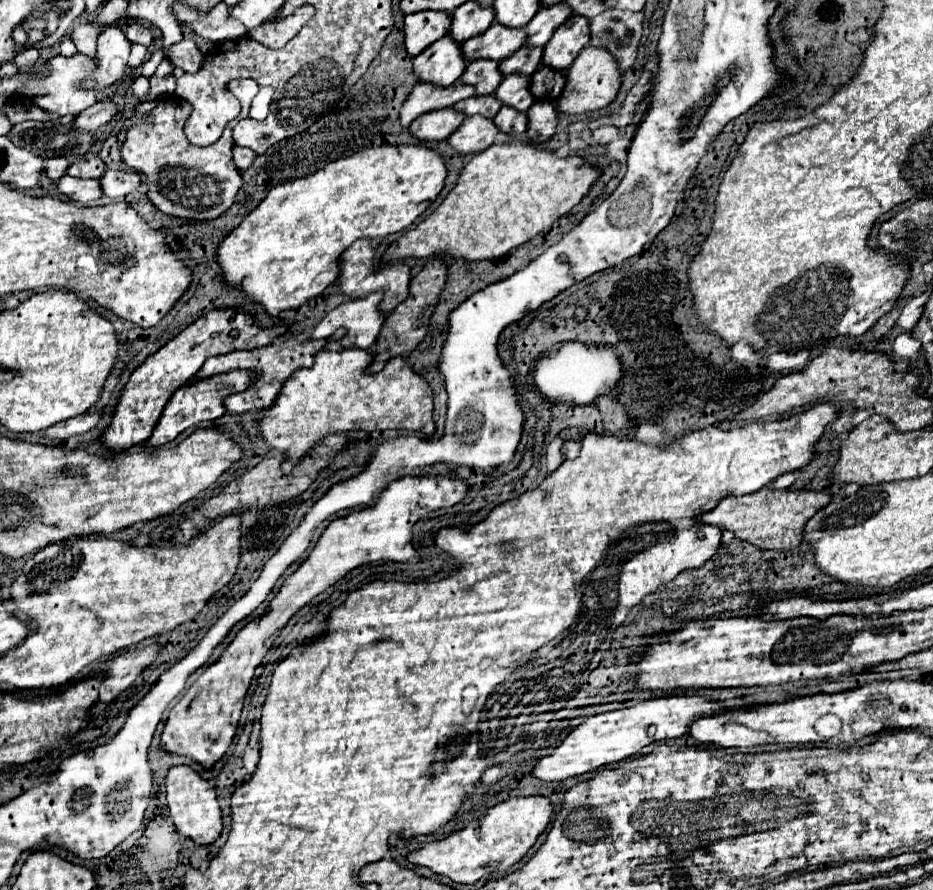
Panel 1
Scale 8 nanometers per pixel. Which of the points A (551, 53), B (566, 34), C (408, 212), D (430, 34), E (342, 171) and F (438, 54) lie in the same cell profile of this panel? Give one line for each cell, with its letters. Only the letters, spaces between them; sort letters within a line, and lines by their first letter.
A B
C E
D
F

